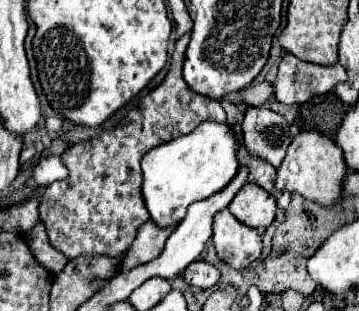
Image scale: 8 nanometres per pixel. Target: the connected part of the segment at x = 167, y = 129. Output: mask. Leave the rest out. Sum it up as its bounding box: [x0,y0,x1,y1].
[39,33,227,259]

